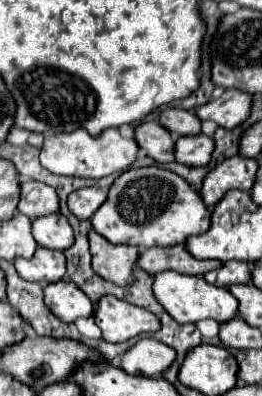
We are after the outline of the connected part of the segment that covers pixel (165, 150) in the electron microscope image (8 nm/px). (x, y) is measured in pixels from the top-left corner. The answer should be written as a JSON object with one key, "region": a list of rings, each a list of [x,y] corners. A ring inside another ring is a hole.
{"region":[[[156,121],[140,123],[136,127],[134,139],[138,141],[140,149],[148,153],[158,163],[172,163],[174,161],[174,139],[172,133]]]}

